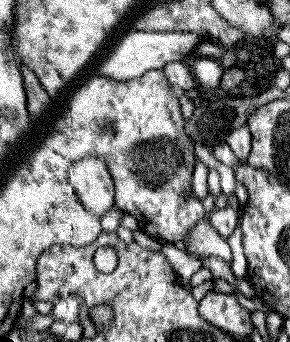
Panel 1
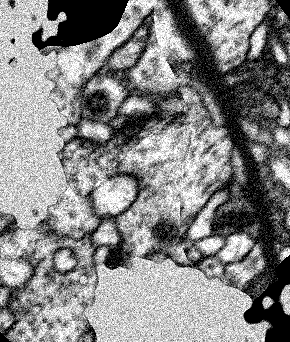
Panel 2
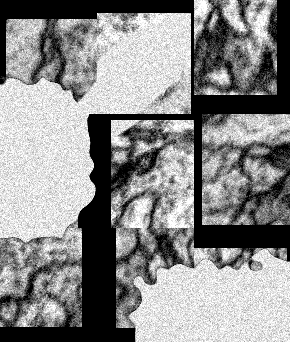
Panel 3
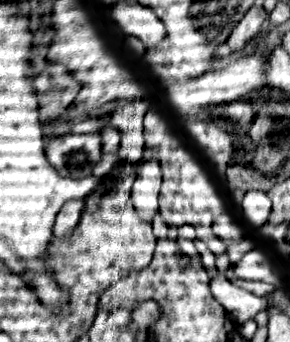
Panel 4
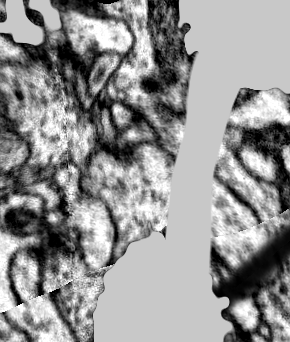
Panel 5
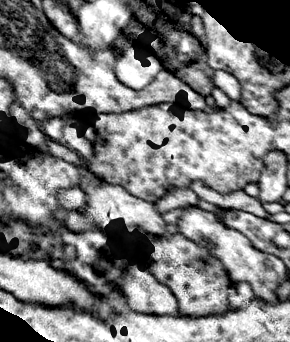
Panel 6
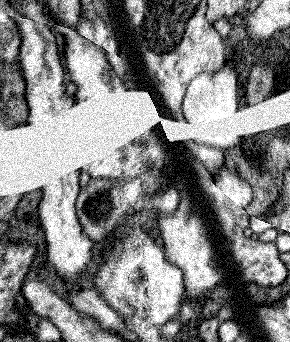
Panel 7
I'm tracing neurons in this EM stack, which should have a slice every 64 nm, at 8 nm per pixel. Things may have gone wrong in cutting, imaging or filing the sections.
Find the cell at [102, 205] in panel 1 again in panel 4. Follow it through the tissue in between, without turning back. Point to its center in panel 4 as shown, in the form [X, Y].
[149, 176]

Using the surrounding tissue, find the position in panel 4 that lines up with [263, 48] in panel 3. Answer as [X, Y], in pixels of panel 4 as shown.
[198, 40]

